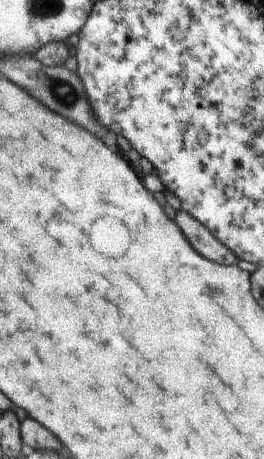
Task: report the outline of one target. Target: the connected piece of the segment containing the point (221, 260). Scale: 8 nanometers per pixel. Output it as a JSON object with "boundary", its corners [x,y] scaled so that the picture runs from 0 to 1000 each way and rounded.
{"boundary":[[[689,455],[663,466],[659,486],[689,497],[716,527],[750,551],[777,558],[780,564],[841,577],[902,577],[909,560],[886,556],[886,549],[871,547],[807,505],[795,505],[777,488],[758,486],[746,477],[735,477],[731,468],[712,468]]]}

